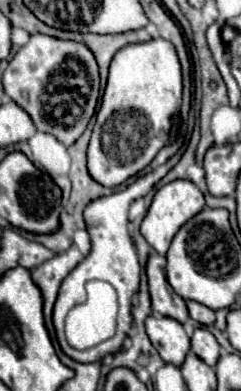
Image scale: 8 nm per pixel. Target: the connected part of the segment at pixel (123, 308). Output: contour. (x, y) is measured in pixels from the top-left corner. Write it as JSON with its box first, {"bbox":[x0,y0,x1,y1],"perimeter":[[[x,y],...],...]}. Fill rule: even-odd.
{"bbox":[53,145,185,363],"perimeter":[[[185,145],[167,161],[163,163],[161,167],[149,171],[147,175],[143,177],[137,177],[131,185],[127,185],[123,191],[115,191],[111,195],[105,195],[105,197],[99,197],[97,201],[91,201],[87,207],[85,207],[85,223],[87,223],[87,231],[91,235],[91,253],[65,277],[61,289],[59,289],[59,297],[57,297],[57,303],[55,303],[55,309],[53,309],[53,323],[55,323],[55,329],[57,329],[57,339],[61,343],[61,349],[75,361],[81,361],[81,363],[91,363],[91,361],[101,361],[107,353],[117,353],[121,349],[121,343],[133,323],[133,317],[131,317],[131,299],[133,295],[137,293],[139,289],[139,275],[141,275],[141,267],[139,267],[139,261],[137,261],[137,249],[131,241],[131,235],[129,235],[129,205],[131,201],[135,201],[137,197],[143,197],[145,193],[151,191],[151,187],[161,181],[167,171],[179,161],[181,153],[183,153]],[[91,279],[101,279],[101,281],[107,281],[113,285],[113,289],[117,291],[117,301],[119,301],[119,313],[117,313],[117,331],[111,339],[107,339],[105,343],[99,343],[97,347],[91,347],[91,349],[73,349],[67,339],[65,339],[65,317],[69,313],[69,309],[77,303],[83,301],[83,287],[87,281]]]}

